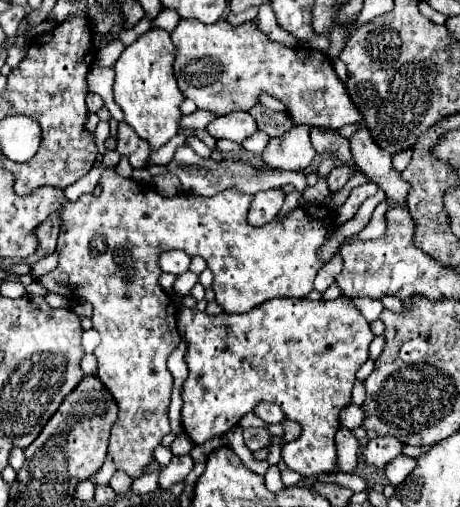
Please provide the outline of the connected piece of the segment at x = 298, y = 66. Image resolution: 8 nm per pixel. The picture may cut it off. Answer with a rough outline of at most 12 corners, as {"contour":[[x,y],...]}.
{"contour":[[179,20],[181,94],[215,116],[261,94],[293,124],[363,120],[327,54],[257,22]]}

